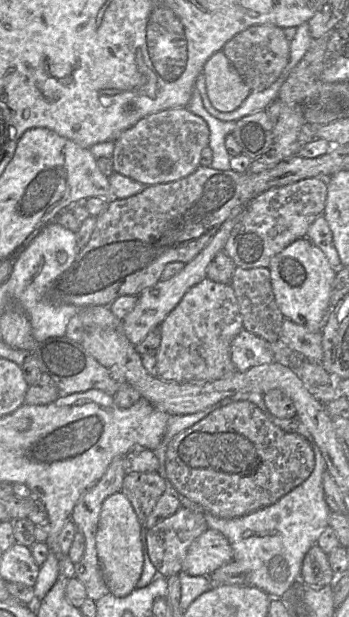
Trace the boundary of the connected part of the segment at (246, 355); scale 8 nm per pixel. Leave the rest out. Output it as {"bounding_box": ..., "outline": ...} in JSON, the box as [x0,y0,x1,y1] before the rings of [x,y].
{"bounding_box":[231,329,275,372],"outline":[[[245,329],[231,343],[231,359],[240,372],[275,362],[270,343]]]}

